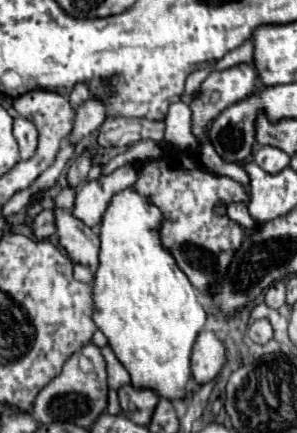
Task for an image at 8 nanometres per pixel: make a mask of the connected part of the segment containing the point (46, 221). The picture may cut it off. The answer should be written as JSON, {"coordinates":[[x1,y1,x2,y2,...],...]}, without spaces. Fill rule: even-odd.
{"coordinates":[[54,209,40,211,38,217,36,217,36,221,34,221,34,235,36,235,36,239,48,239,54,233,56,233]]}

